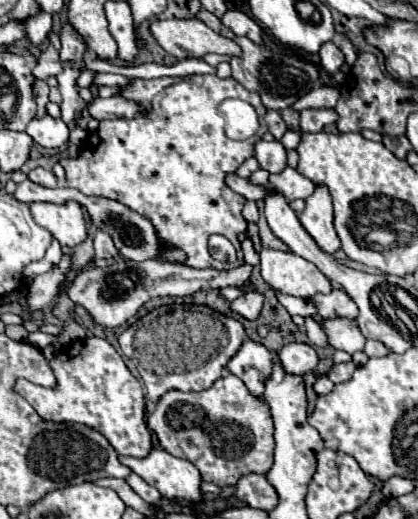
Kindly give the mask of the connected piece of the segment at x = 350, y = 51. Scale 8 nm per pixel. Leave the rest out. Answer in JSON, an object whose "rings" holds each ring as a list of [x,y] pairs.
{"rings":[[[340,33],[340,37],[342,37],[342,47],[340,47],[340,49],[342,49],[342,53],[346,55],[346,63],[352,65],[352,63],[356,61],[356,55],[358,55],[358,53],[356,53],[356,47],[350,43],[350,39],[346,37],[346,33]]]}

